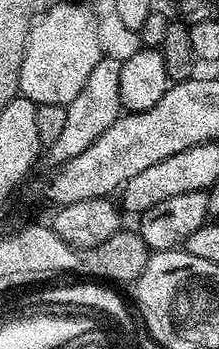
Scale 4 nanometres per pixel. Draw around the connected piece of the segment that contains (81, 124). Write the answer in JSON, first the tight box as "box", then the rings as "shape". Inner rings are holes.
{"box":[48,56,123,164],"shape":[[[103,56],[96,64],[96,68],[92,68],[88,81],[84,84],[84,88],[80,88],[76,100],[72,100],[70,105],[66,107],[68,120],[64,124],[60,137],[56,139],[56,144],[48,147],[48,154],[54,164],[67,162],[72,156],[80,156],[80,152],[84,152],[84,148],[90,147],[98,139],[100,132],[104,132],[104,128],[112,128],[114,121],[123,113],[120,104],[120,68],[122,63],[121,57]]]}

